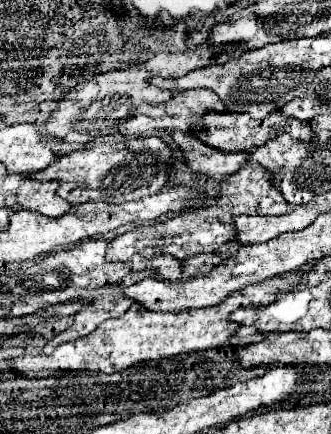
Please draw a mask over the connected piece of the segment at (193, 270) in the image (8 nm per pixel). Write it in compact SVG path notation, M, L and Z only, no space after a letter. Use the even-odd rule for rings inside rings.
M201 253L201 255L189 257L187 261L183 261L183 267L187 267L187 275L183 275L183 277L187 281L189 277L209 275L221 261L223 261L223 257L217 253Z

